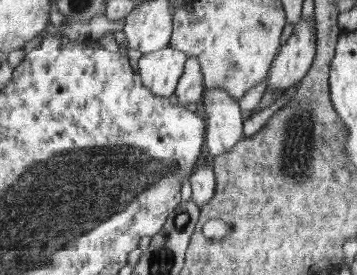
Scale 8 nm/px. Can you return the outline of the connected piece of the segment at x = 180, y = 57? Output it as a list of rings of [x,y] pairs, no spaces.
[[[169,46],[164,50],[142,53],[136,70],[142,76],[141,82],[155,96],[169,97],[177,92],[187,59],[186,52]]]

